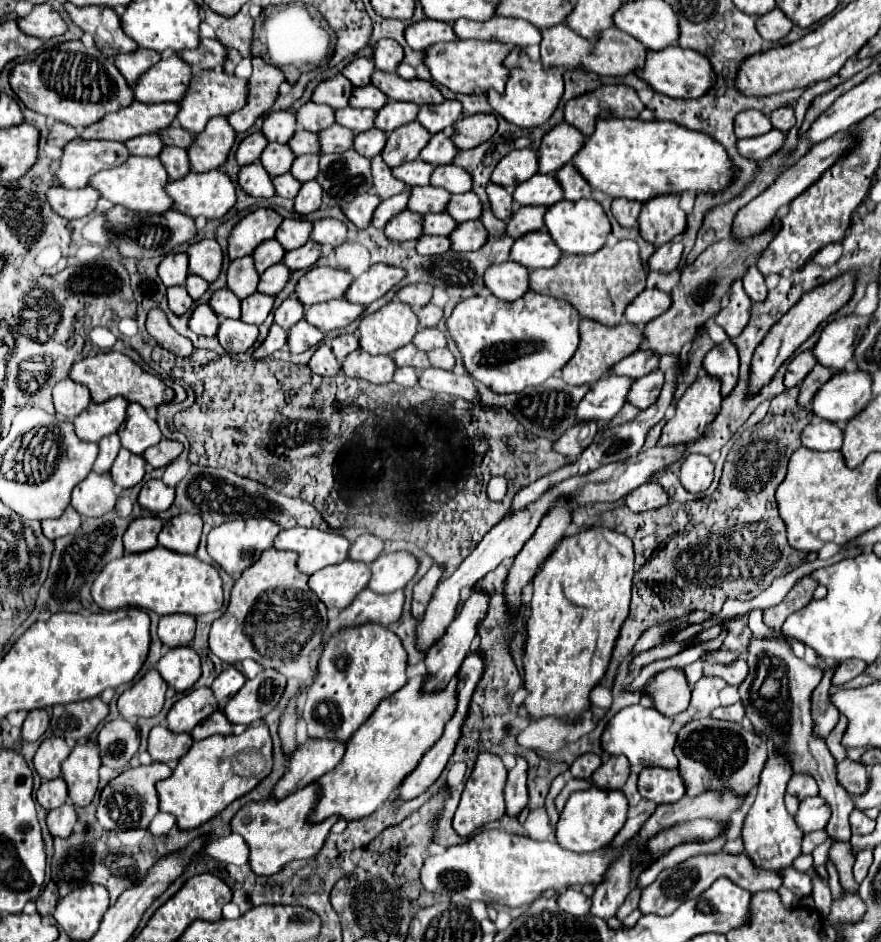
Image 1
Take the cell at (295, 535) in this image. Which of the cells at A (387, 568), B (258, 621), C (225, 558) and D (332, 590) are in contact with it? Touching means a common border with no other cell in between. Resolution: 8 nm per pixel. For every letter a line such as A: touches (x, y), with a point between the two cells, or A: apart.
A: apart
B: touches (296, 559)
C: touches (275, 537)
D: touches (328, 566)

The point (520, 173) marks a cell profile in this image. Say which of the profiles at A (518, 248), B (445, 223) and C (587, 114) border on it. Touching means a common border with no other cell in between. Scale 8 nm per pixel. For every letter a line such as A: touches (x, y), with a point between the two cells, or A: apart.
A: apart
B: apart
C: apart

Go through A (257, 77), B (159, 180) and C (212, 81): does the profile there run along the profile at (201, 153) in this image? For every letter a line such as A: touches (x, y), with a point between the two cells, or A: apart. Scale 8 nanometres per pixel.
A: touches (231, 125)
B: apart
C: touches (208, 122)

